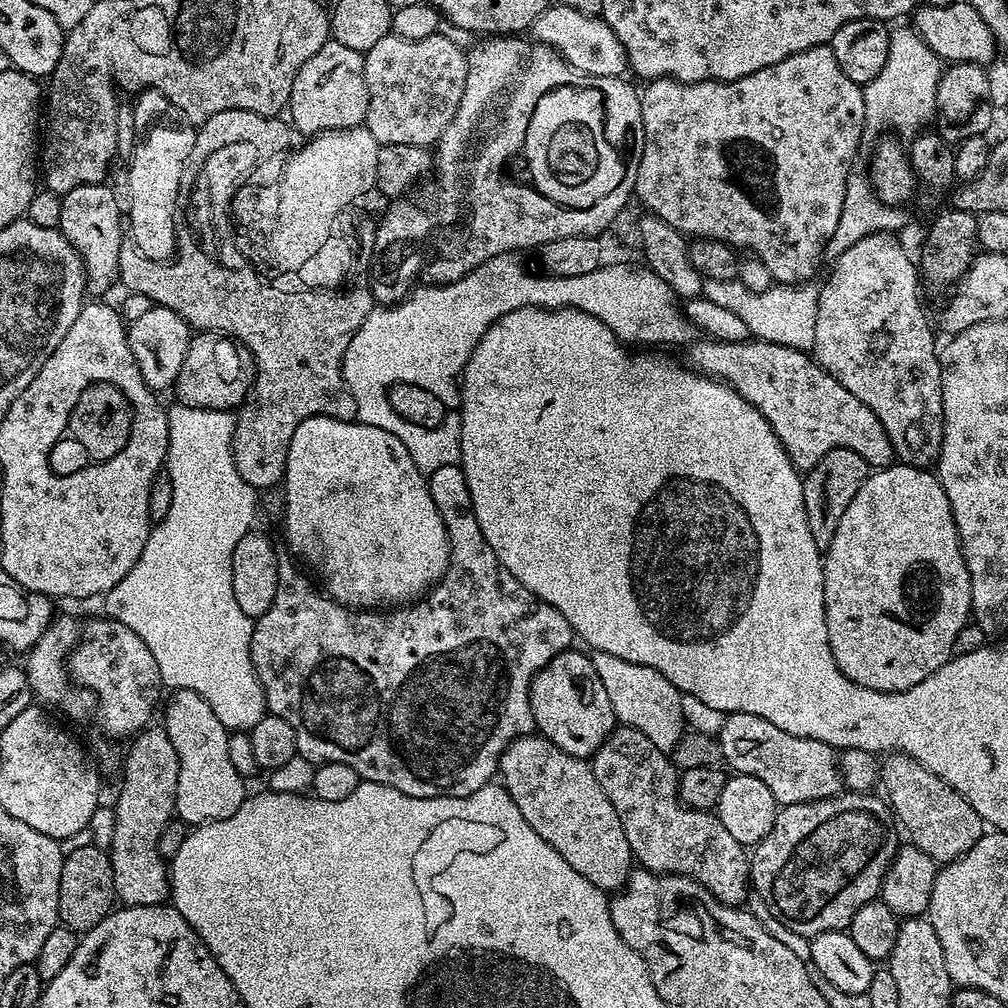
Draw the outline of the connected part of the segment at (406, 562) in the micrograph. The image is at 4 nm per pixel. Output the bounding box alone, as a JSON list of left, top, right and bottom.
[282,416,450,610]

